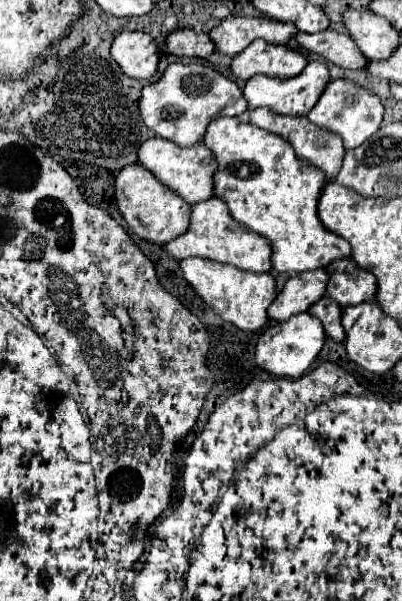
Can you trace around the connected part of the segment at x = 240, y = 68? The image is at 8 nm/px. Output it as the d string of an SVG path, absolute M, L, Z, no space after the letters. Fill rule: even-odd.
M252 41L242 53L232 61L232 73L248 81L250 77L262 73L270 77L296 77L308 63L308 57L288 45L268 45L266 41Z

